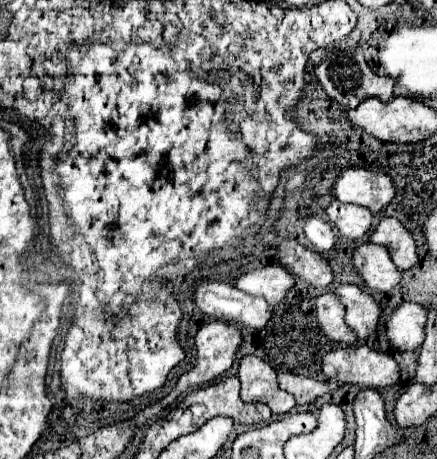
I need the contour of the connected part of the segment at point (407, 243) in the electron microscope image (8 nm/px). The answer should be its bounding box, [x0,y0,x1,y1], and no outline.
[370,218,418,270]

